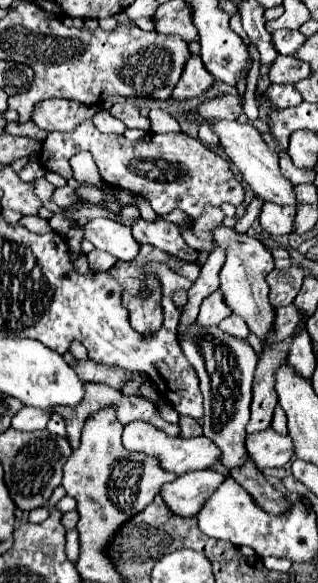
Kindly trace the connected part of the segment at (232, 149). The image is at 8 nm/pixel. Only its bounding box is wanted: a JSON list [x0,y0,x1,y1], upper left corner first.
[184,110,298,206]

